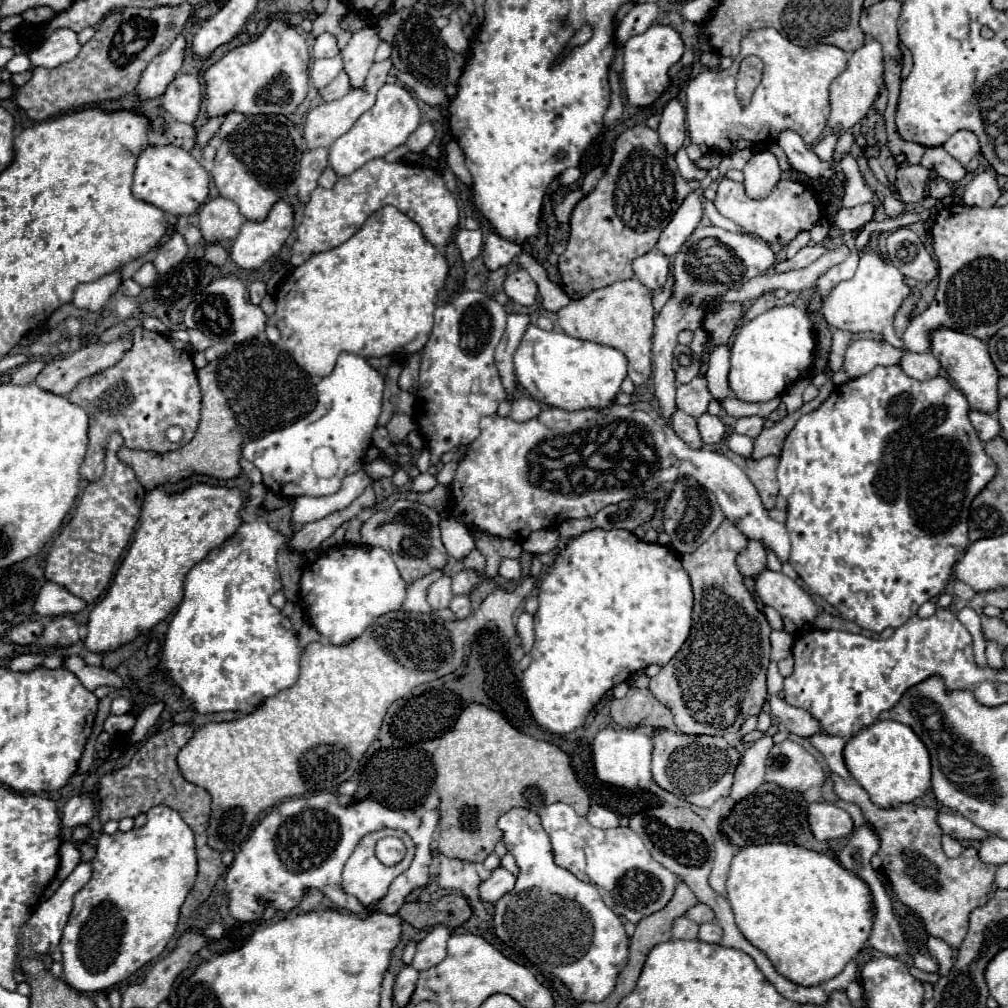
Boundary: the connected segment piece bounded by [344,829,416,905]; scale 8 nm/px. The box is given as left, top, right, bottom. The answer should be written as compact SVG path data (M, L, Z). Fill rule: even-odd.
M380 829L380 831L368 833L366 837L362 837L362 841L358 843L358 847L354 849L354 853L350 855L350 859L348 859L346 865L344 865L344 891L356 895L364 905L378 903L378 899L382 899L382 897L386 895L388 885L390 885L390 883L392 883L400 873L404 873L404 871L408 869L410 861L414 859L414 849L416 849L416 847L414 847L412 839L410 839L404 831L400 831L400 829ZM386 835L398 837L398 839L402 839L404 845L406 845L406 857L404 857L398 865L392 865L392 867L382 865L382 863L378 861L378 857L374 855L374 847L376 847L378 839L382 839L382 837L386 837Z

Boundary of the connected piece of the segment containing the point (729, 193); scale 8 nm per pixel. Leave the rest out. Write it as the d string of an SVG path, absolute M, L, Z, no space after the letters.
M722 179L716 189L714 207L720 215L740 223L750 235L756 235L772 245L786 245L790 239L794 239L800 231L812 229L812 225L820 219L820 207L812 193L804 189L798 181L780 181L774 189L774 193L762 201L748 199L744 193L744 185L736 183L732 179Z

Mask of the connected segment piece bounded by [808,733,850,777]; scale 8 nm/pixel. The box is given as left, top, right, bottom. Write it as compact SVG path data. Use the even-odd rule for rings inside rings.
M814 733L814 737L808 737L808 741L810 741L812 747L816 747L824 755L824 759L826 759L832 773L836 773L840 777L850 777L850 773L848 773L848 769L844 765L844 755L842 755L844 745L846 745L844 737Z

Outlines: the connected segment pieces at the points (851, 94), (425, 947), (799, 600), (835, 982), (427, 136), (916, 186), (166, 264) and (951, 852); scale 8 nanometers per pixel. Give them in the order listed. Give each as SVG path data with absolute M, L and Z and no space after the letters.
M866 39L866 43L856 49L850 59L848 59L848 67L844 73L840 73L832 87L830 87L830 105L832 105L832 113L828 119L828 127L834 133L840 131L848 131L850 127L854 127L860 119L864 119L864 115L872 109L878 93L880 93L880 85L882 81L882 71L884 71L884 57L882 57L882 45L874 39Z
M436 925L418 945L416 945L416 955L412 959L412 967L416 971L430 969L438 965L446 957L446 941L450 937L450 929L444 925Z
M764 569L754 577L754 595L760 597L764 605L770 605L780 615L786 615L796 627L812 625L820 613L812 597L798 587L794 579L770 569Z
M850 961L850 963L844 967L844 971L842 971L840 975L836 975L834 979L826 981L826 983L822 985L822 989L824 989L826 993L832 993L832 991L846 991L846 987L856 979L856 971L858 971L856 961Z
M426 121L426 123L419 125L418 129L410 135L410 139L406 141L406 145L390 151L390 153L386 155L386 161L398 161L400 157L404 157L406 153L412 153L412 151L414 151L414 153L422 153L422 151L432 143L432 139L434 139L434 129L432 129L432 125Z
M912 165L912 167L904 167L896 171L894 185L904 203L916 203L924 199L928 179L930 179L930 171L926 167Z
M174 233L156 253L154 265L156 265L158 273L166 273L174 265L178 265L186 257L186 253L188 253L188 245L186 245L184 237L180 233Z
M942 837L942 849L944 849L944 853L948 855L948 857L958 857L960 853L962 853L962 845L954 839L954 837Z

